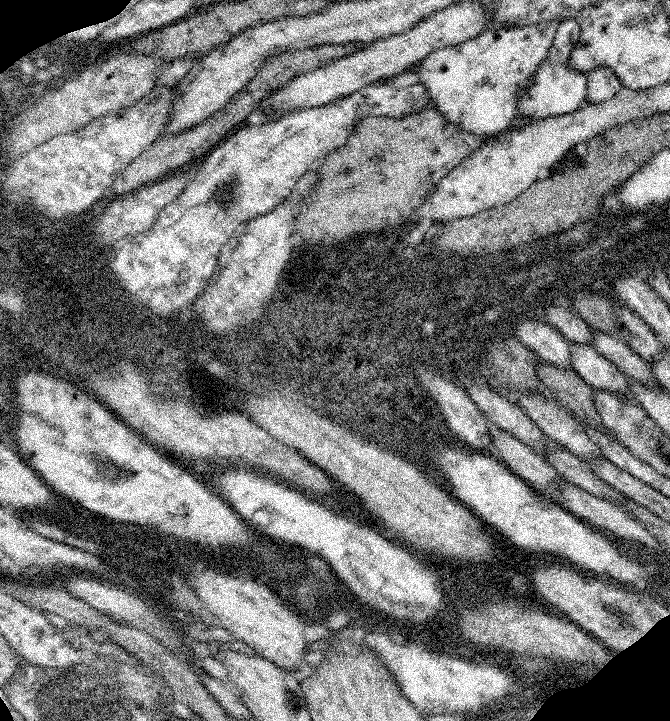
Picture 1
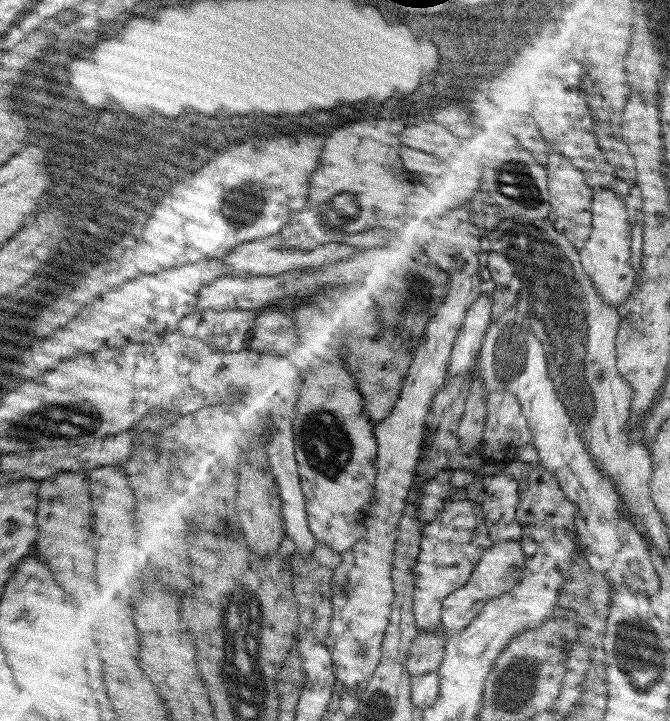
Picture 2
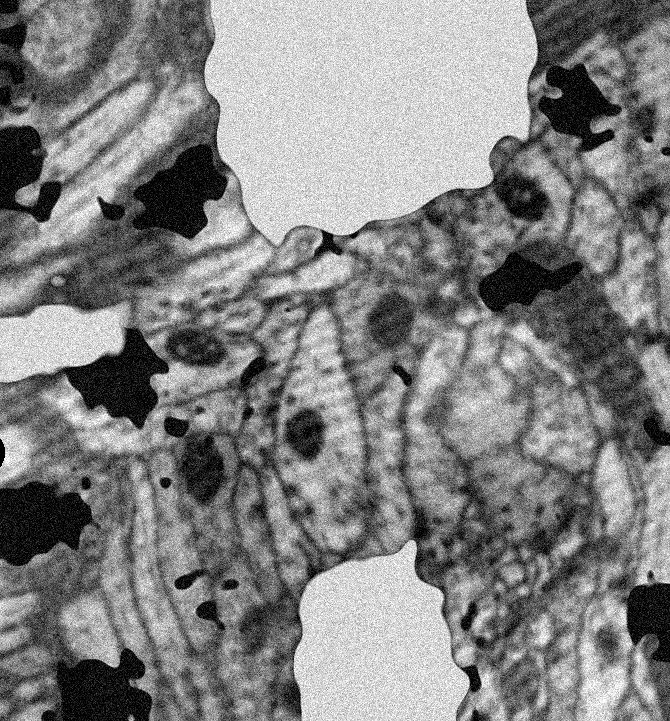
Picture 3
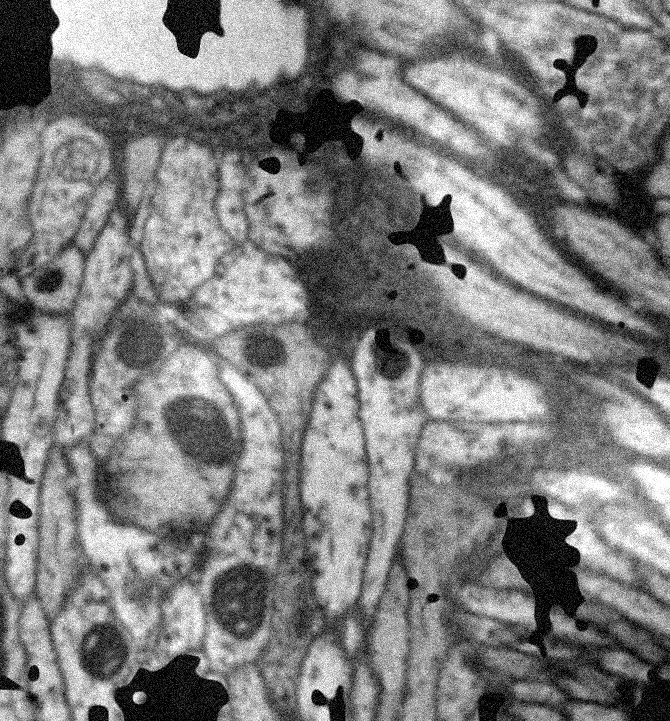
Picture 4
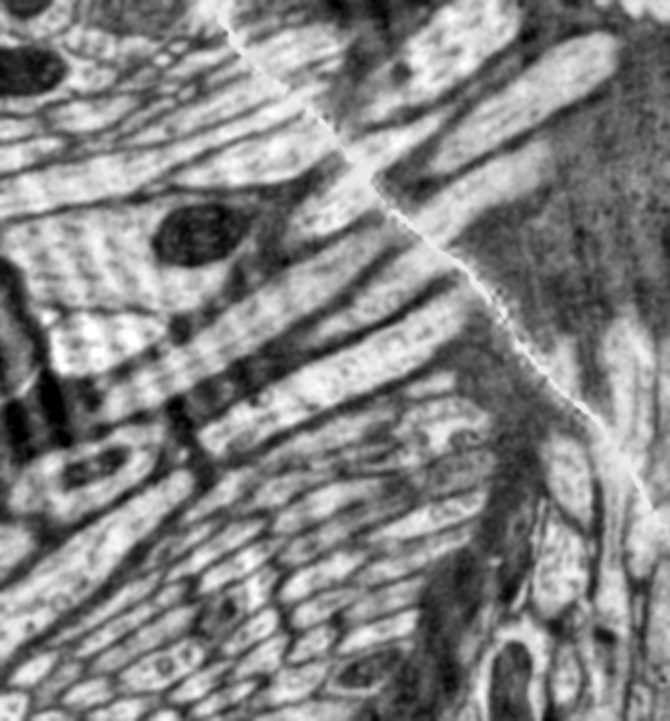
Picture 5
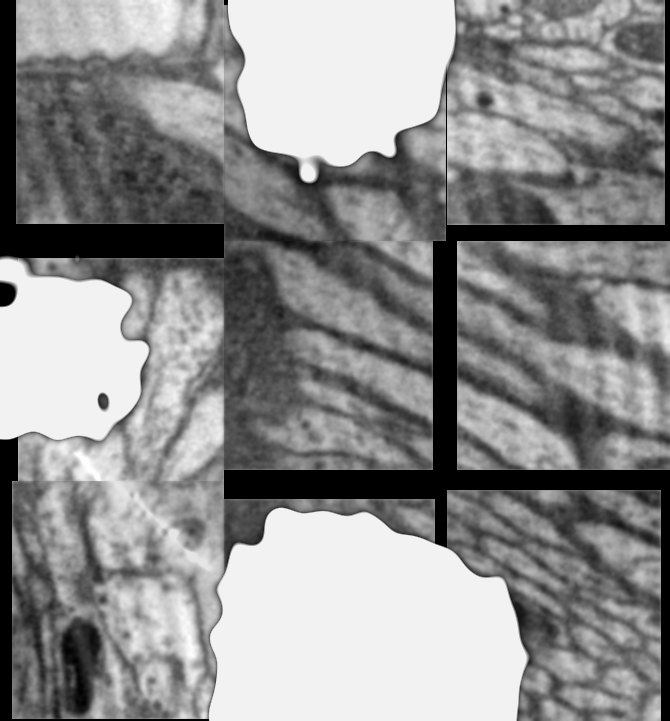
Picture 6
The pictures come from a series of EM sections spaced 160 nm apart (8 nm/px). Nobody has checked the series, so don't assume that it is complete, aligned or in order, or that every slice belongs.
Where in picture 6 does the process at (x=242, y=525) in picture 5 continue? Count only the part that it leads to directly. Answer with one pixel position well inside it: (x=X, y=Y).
(x=512, y=556)

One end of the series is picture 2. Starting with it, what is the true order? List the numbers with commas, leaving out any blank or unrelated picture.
2, 3, 4, 1, 6, 5

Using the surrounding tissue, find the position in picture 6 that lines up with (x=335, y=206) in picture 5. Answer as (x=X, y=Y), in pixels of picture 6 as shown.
(x=341, y=212)

